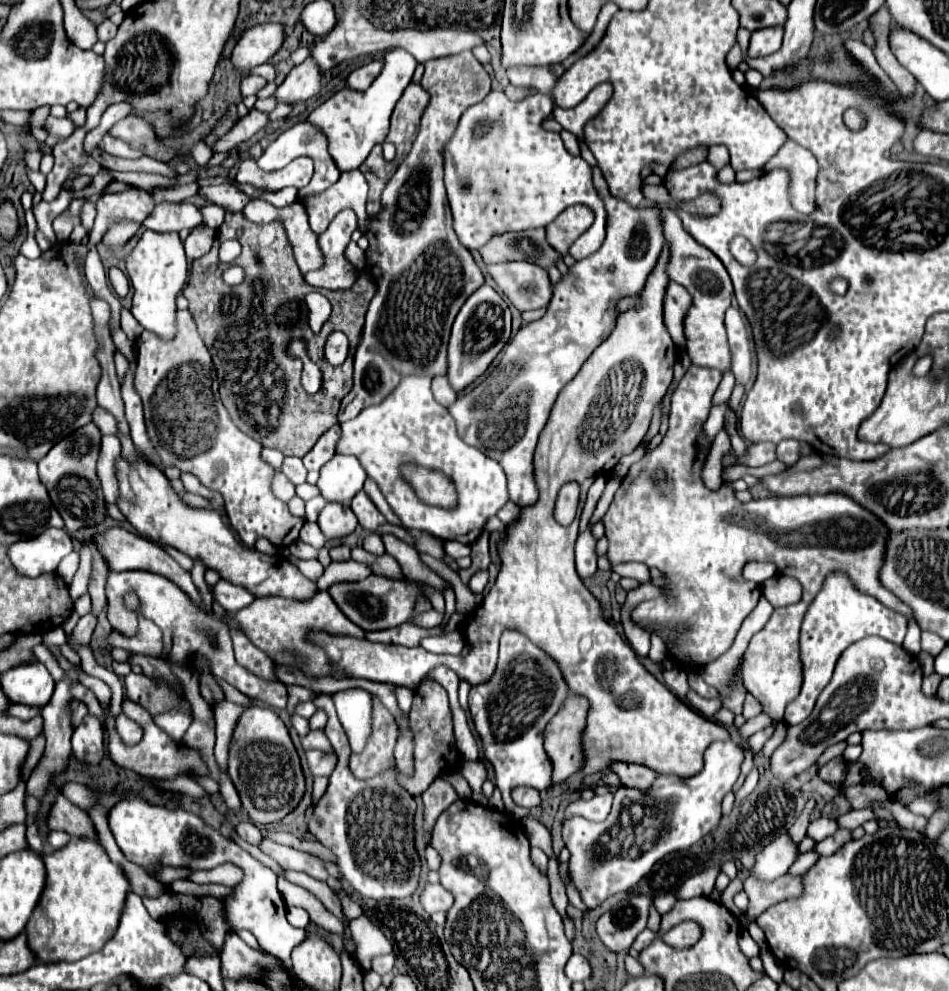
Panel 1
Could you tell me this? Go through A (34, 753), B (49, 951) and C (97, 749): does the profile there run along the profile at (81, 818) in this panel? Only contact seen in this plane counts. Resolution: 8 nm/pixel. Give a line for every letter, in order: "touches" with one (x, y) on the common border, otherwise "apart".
A: apart
B: touches (85, 837)
C: apart

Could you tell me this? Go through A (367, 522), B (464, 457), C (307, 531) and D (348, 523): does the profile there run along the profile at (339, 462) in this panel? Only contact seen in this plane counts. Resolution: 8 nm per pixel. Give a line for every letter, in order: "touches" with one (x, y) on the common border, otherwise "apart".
A: touches (355, 494)
B: touches (357, 459)
C: apart
D: touches (337, 502)

